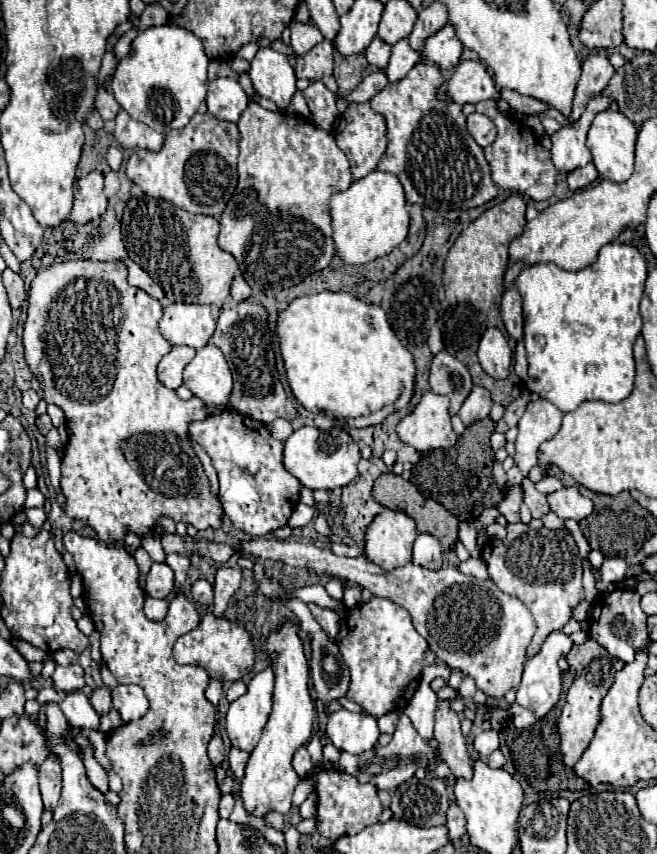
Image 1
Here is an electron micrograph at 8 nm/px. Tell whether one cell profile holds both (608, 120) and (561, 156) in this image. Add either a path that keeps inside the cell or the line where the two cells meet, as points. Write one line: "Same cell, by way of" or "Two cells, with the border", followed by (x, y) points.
Two cells, with the border (592, 161), (590, 149), (586, 146), (588, 130), (590, 129), (592, 120), (594, 120), (598, 112), (603, 112), (604, 110), (614, 107)

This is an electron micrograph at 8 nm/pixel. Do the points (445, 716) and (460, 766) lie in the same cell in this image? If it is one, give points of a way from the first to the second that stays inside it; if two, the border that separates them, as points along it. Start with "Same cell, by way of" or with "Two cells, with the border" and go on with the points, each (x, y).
Same cell, by way of (454, 760)

